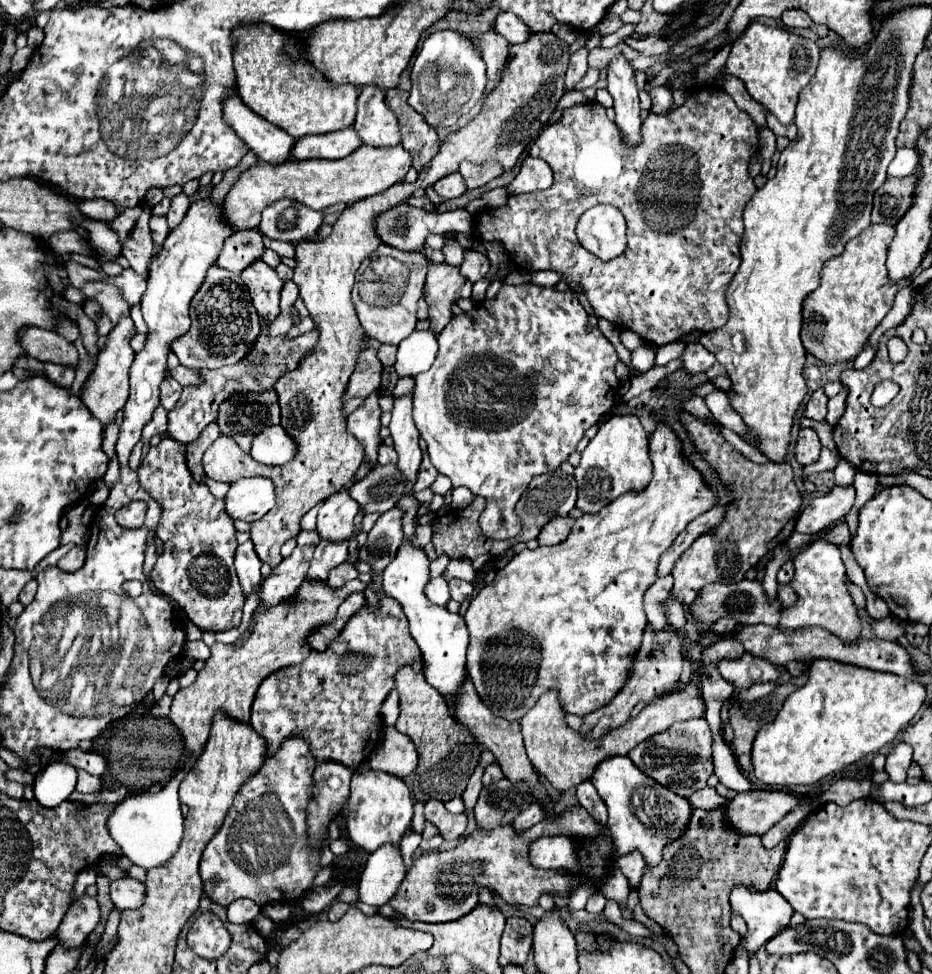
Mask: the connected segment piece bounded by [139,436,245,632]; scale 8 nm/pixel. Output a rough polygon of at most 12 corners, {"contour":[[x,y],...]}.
{"contour":[[165,436],[139,466],[161,504],[151,582],[203,632],[237,628],[233,520]]}

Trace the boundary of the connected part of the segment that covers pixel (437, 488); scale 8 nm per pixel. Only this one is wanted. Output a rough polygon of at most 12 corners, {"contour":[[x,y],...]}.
{"contour":[[443,474],[429,486],[433,494],[447,494],[453,486]]}

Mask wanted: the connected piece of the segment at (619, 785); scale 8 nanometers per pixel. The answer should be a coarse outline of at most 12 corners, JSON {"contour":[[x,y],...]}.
{"contour":[[627,756],[591,782],[609,810],[615,860],[647,866],[687,828],[691,804]]}

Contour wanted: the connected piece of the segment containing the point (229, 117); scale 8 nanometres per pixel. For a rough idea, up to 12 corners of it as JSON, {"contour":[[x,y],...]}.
{"contour":[[237,94],[225,120],[263,162],[291,160],[295,138]]}

